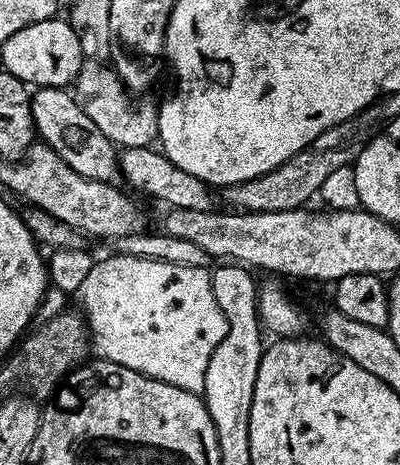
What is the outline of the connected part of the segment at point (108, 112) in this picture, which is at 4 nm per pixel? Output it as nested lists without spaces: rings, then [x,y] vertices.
[[[99,61],[84,62],[79,68],[79,75],[73,81],[73,94],[79,102],[79,108],[89,115],[93,125],[97,125],[97,129],[101,129],[101,133],[105,133],[105,137],[109,137],[116,148],[150,147],[156,142],[159,134],[159,112],[156,104],[139,103],[136,107],[127,107],[128,96],[119,80],[119,73],[110,66]]]

